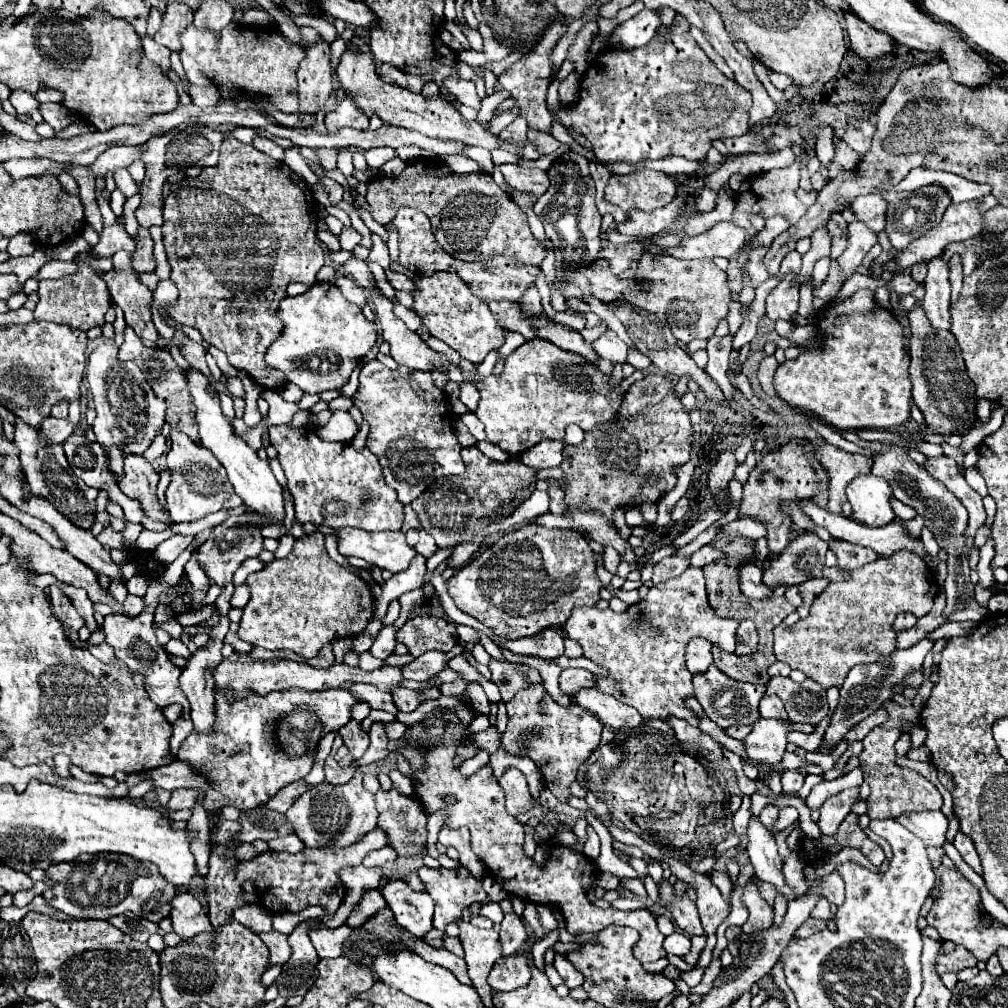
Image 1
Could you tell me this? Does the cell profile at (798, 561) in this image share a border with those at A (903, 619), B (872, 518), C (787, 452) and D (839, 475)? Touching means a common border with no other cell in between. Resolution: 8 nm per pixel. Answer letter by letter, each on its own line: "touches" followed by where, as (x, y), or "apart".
A: apart
B: apart
C: touches (786, 547)
D: apart

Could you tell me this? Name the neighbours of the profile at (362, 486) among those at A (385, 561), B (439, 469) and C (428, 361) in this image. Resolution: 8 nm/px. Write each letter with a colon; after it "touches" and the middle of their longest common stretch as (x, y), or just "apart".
A: touches (367, 530)
B: touches (384, 475)
C: apart

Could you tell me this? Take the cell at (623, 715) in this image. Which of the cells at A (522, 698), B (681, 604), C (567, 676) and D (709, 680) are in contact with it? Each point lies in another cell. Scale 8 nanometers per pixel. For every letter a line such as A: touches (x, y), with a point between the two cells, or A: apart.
A: touches (590, 712)
B: touches (620, 701)
C: touches (580, 689)
D: apart

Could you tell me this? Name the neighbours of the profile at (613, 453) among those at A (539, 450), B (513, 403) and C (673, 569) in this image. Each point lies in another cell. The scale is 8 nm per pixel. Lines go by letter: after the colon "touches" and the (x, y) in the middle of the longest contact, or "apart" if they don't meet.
A: touches (561, 453)
B: touches (609, 421)
C: apart

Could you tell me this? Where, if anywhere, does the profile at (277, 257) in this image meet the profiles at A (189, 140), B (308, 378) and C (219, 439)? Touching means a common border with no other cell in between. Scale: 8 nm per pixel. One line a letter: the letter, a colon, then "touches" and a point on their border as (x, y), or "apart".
A: touches (217, 156)
B: touches (273, 340)
C: apart

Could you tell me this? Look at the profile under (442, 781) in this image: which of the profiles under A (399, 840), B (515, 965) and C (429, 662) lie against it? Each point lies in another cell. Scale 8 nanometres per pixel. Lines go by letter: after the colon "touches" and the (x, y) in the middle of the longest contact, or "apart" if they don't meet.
A: touches (421, 807)
B: apart
C: apart

